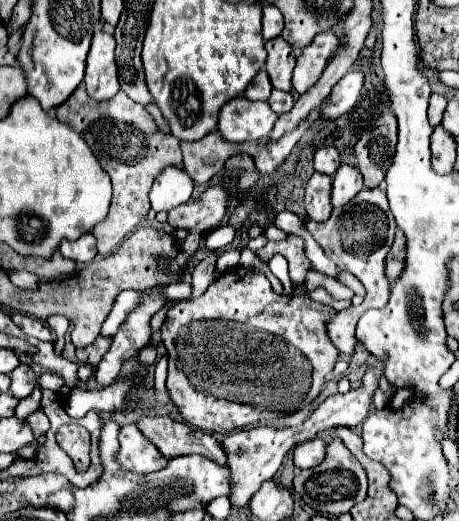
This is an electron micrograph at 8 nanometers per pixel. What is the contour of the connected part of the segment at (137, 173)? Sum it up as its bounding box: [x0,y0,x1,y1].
[55,83,183,255]

